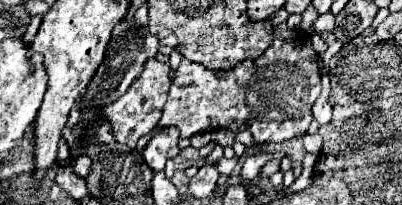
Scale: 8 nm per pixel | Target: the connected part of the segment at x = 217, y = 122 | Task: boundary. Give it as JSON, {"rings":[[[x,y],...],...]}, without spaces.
{"rings":[[[285,22],[275,28],[273,36],[273,44],[259,58],[245,60],[229,72],[211,72],[183,58],[171,82],[157,130],[175,126],[181,138],[217,128],[249,130],[259,144],[303,136],[313,120],[311,106],[321,94],[319,56],[313,50],[311,36],[303,30],[287,28]]]}

